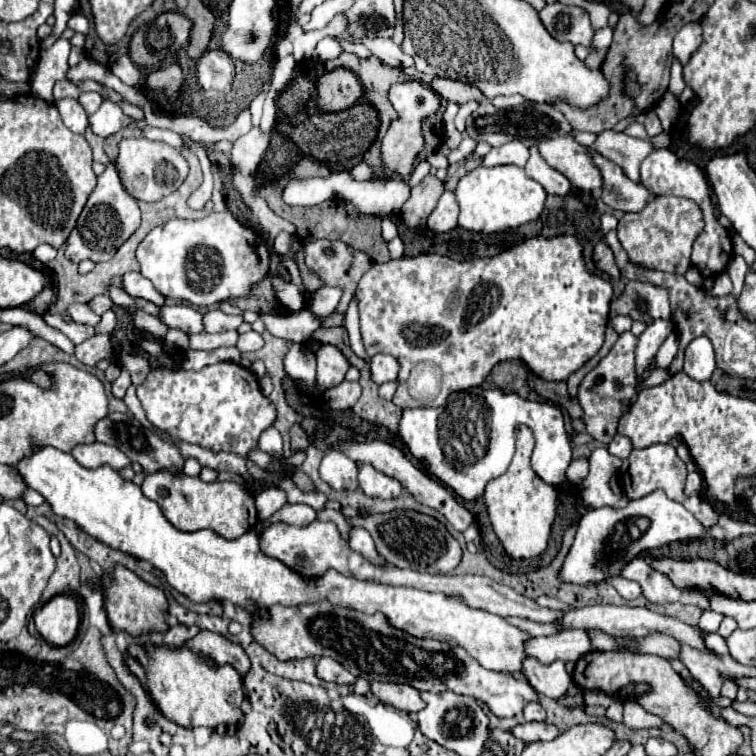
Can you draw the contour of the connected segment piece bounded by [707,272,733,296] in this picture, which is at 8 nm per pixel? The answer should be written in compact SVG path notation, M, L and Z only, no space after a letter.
M723 272L723 274L719 274L719 278L715 280L713 290L711 290L711 292L707 292L707 294L709 294L709 296L729 296L729 294L731 294L731 290L733 290L731 280L729 280L729 278L727 278L727 274Z

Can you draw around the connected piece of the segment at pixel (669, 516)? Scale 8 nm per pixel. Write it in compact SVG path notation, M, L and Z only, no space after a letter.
M655 490L639 500L629 500L623 508L597 508L589 510L581 520L569 554L563 560L563 566L557 574L559 582L577 584L577 586L599 586L609 578L619 576L623 566L631 562L645 550L661 548L675 540L699 538L705 532L695 516L679 502L673 502Z

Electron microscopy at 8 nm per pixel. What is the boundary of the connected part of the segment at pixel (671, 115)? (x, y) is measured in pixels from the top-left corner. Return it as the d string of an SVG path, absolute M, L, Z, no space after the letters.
M667 90L667 92L663 94L663 98L661 98L661 102L657 104L655 112L657 112L657 116L659 116L661 124L663 124L663 130L669 132L671 124L675 122L677 114L679 114L679 100L677 100L677 96Z

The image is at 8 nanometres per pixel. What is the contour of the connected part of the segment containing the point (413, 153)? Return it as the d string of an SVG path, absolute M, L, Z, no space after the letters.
M409 80L409 82L401 82L401 84L395 84L389 92L389 100L397 112L397 118L391 122L383 142L381 142L381 158L385 162L385 166L399 174L399 176L407 176L411 174L413 170L413 162L417 158L417 154L425 148L425 142L423 142L423 134L421 134L421 126L423 126L423 120L429 118L429 116L435 116L441 102L439 102L439 96L425 84L421 82L415 82L415 80Z

